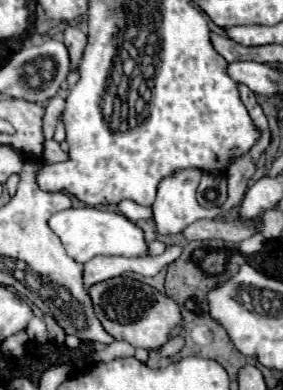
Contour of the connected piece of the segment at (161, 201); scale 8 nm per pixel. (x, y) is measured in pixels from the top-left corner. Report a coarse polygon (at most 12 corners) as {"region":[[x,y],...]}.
{"region":[[201,169],[161,179],[153,203],[161,235],[175,235],[217,209],[195,199]]}

